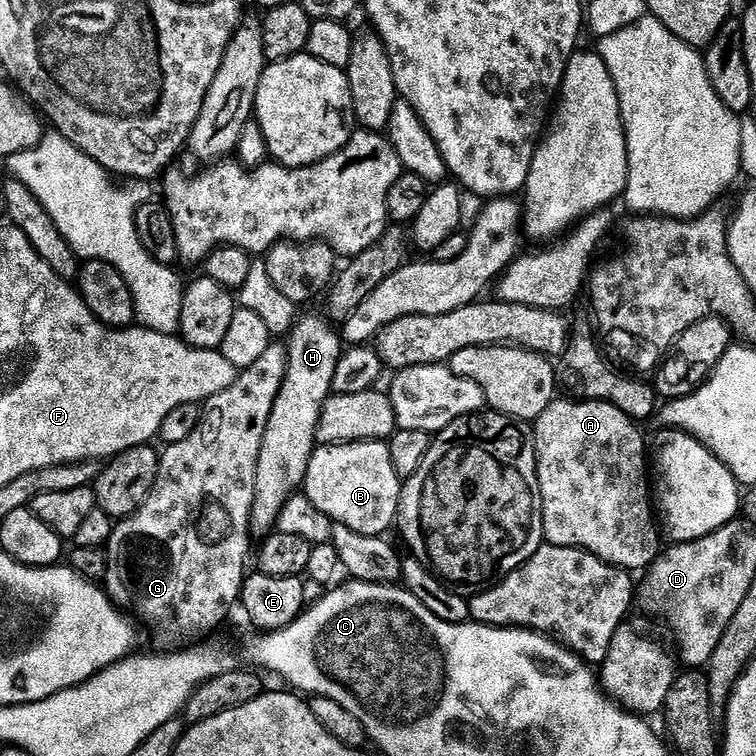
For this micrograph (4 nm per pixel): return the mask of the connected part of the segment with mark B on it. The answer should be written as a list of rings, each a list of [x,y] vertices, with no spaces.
[[[359,440],[353,444],[319,445],[310,458],[302,492],[333,524],[341,524],[363,536],[383,537],[384,531],[397,523],[401,487],[387,443]]]

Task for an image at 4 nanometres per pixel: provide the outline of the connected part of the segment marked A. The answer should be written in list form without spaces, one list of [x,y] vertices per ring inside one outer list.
[[[557,398],[552,401],[545,412],[534,421],[534,431],[536,433],[536,473],[540,483],[540,493],[542,494],[542,510],[544,511],[544,538],[549,544],[557,544],[563,548],[582,548],[585,552],[594,554],[607,564],[612,564],[616,568],[625,570],[647,569],[656,561],[656,557],[662,551],[662,532],[658,527],[657,517],[654,515],[654,500],[650,495],[650,460],[646,455],[646,440],[639,432],[637,421],[630,417],[618,406],[610,406],[606,402],[597,400],[577,400],[575,398]]]

